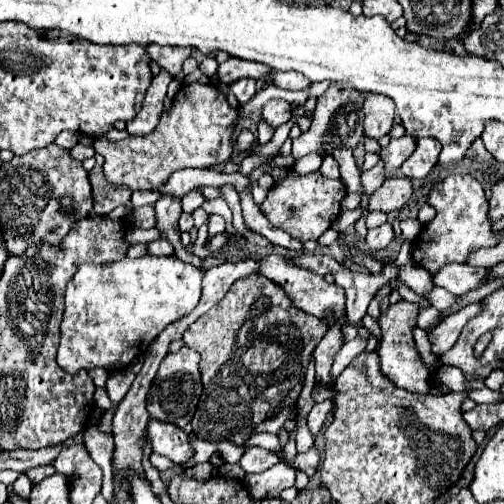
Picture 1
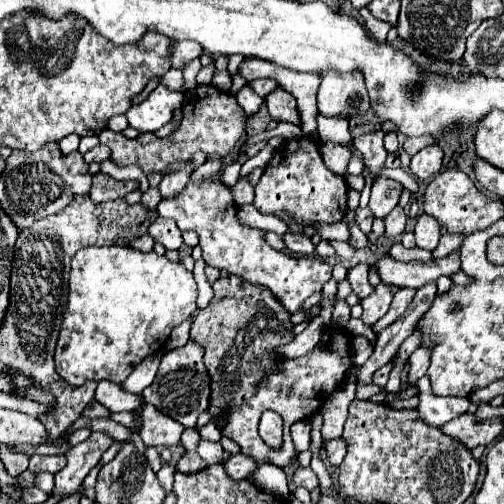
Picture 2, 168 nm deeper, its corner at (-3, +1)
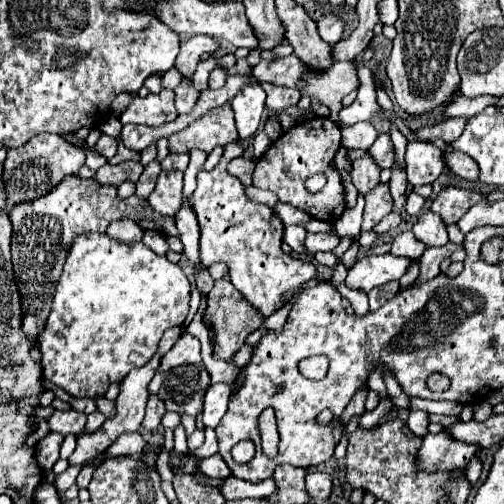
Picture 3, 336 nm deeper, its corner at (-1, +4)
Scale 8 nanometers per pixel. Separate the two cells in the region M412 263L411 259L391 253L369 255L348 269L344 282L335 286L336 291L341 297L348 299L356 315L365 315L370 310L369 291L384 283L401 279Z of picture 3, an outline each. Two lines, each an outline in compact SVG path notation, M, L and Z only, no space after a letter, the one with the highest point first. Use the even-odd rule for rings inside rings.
M391 253L369 255L348 269L344 282L348 289L362 290L368 294L379 285L401 279L412 263L411 259Z
M345 282L339 283L335 286L336 291L340 293L341 297L348 299L351 307L355 309L356 315L365 315L370 310L368 304L368 294L365 294L362 290L348 289Z

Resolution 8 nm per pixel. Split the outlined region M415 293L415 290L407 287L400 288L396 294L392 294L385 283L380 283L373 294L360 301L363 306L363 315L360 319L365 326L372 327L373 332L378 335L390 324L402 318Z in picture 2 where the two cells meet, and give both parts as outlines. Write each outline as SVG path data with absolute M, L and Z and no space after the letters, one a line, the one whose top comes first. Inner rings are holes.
M380 283L373 294L360 301L361 306L363 306L363 315L360 319L363 324L372 327L375 322L381 320L388 312L393 296L394 294L387 289L385 283Z
M410 287L400 288L393 296L388 312L386 312L381 320L378 320L373 324L373 332L378 335L382 330L390 326L390 324L393 324L393 322L402 318L405 311L407 311L407 308L409 308L415 293L416 291L412 290Z

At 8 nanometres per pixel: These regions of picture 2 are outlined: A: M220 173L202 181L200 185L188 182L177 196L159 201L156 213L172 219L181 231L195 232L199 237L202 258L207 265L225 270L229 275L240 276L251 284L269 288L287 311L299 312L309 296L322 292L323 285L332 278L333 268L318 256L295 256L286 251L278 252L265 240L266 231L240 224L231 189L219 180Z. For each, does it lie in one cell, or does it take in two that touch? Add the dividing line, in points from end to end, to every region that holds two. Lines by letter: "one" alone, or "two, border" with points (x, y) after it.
A: one

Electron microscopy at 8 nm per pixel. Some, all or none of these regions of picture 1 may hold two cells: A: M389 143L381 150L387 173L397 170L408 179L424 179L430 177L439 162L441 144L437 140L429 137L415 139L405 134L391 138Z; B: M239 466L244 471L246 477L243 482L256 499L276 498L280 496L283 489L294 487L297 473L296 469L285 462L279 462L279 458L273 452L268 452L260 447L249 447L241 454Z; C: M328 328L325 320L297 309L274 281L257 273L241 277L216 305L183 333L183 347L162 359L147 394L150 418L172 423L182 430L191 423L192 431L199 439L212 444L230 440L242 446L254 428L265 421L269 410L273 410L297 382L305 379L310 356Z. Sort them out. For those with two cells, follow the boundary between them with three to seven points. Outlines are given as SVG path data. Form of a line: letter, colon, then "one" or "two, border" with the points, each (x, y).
A: two, border (417, 139), (415, 148), (401, 163), (399, 171)
B: two, border (278, 462), (261, 472), (251, 473), (246, 476)
C: two, border (184, 344), (192, 348), (200, 356), (198, 370), (202, 389), (191, 422)

